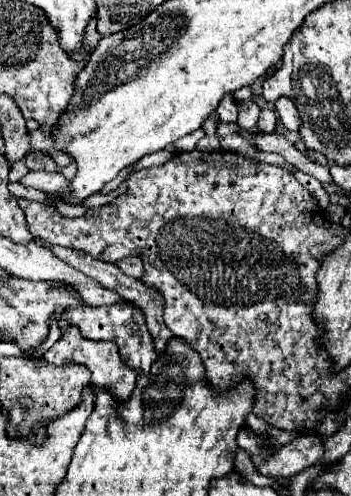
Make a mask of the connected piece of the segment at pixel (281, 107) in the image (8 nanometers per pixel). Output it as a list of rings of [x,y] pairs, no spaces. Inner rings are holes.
[[[281,96],[273,106],[275,106],[277,114],[279,114],[279,120],[285,124],[285,128],[297,132],[299,126],[301,126],[301,122],[299,122],[299,114],[297,114],[295,104],[293,104],[289,98],[283,98],[283,96]]]

